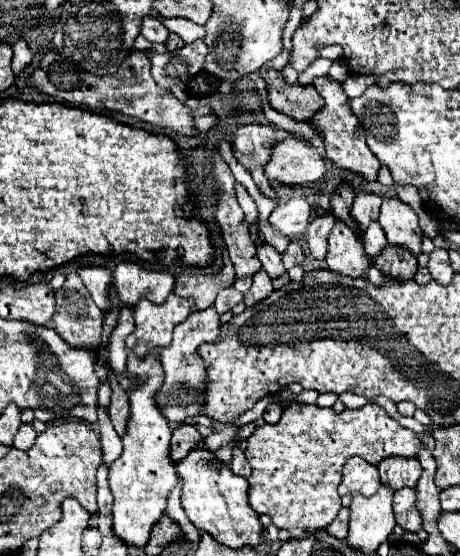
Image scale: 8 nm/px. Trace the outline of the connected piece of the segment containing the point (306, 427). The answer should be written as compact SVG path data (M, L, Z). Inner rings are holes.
M289 405L281 421L275 425L265 423L257 427L255 433L247 439L245 457L253 469L249 481L249 503L257 513L267 513L273 523L281 529L287 529L291 535L301 537L303 531L313 531L329 525L339 509L341 497L337 487L341 483L341 467L353 455L365 457L369 463L379 463L389 455L415 457L419 451L419 437L411 429L401 427L395 419L387 415L379 405L365 405L361 409L345 409L343 413L333 413L333 409L321 409L317 405Z

